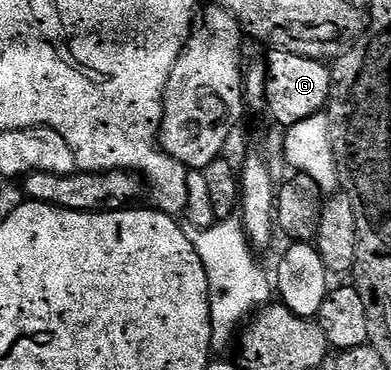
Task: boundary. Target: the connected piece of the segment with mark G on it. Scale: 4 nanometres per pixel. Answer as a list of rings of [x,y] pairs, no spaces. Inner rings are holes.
[[[274,50],[271,53],[266,70],[264,105],[265,111],[270,111],[270,120],[275,125],[289,126],[319,115],[330,102],[331,69],[323,61],[301,56],[298,52]]]

